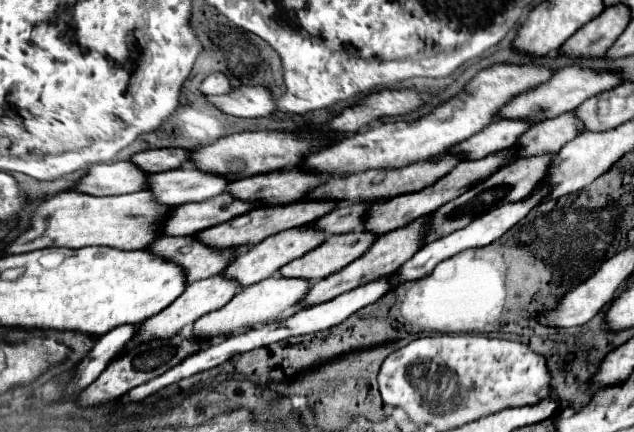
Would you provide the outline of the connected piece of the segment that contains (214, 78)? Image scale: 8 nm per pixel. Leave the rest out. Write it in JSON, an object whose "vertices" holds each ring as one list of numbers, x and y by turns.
{"vertices":[[212,73,200,85,200,91,206,95,224,95,230,91,230,77,224,73]]}

